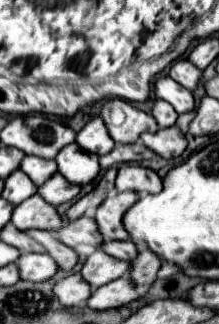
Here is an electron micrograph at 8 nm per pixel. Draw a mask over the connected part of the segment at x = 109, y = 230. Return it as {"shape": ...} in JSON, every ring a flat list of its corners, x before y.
{"shape":[[113,192,97,208,97,226,105,240,127,240,129,234,123,228,123,214,135,204,139,196,135,192]]}

